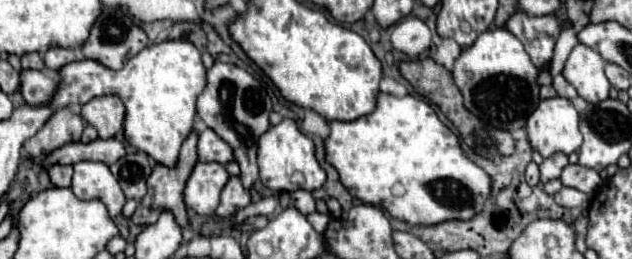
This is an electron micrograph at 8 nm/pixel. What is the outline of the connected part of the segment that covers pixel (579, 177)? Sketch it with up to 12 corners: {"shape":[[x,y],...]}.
{"shape":[[566,165],[560,181],[594,195],[602,185],[594,169]]}

